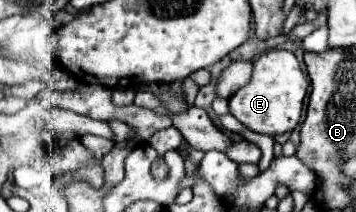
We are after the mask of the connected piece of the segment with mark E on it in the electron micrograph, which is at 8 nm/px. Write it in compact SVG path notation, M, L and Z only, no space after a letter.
M268 50L254 60L250 82L230 98L230 112L248 128L284 128L284 132L290 132L300 122L306 90L308 80L296 56L288 50Z

